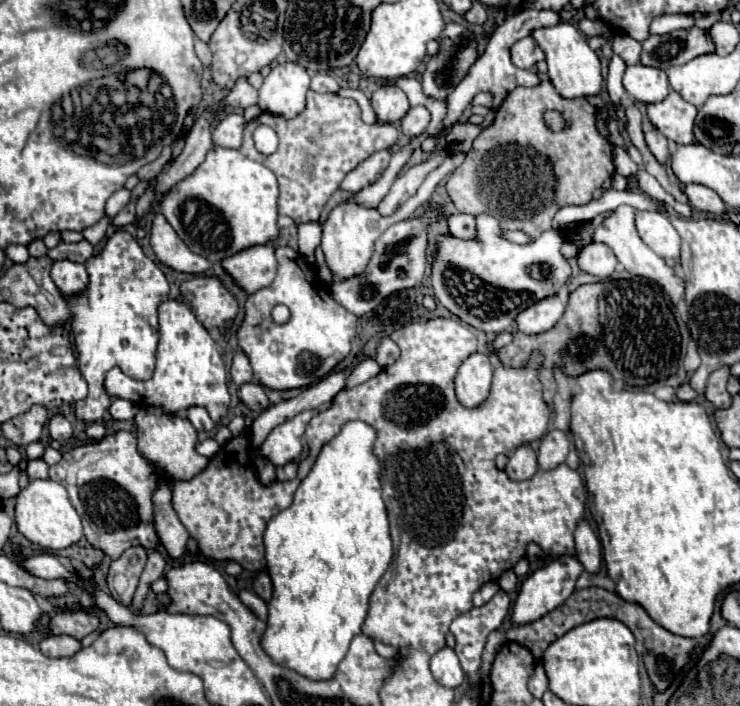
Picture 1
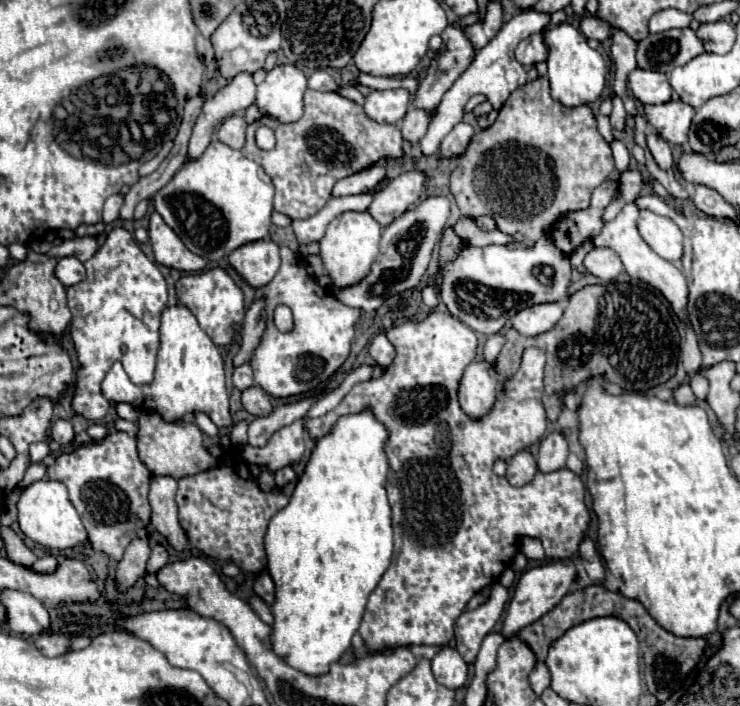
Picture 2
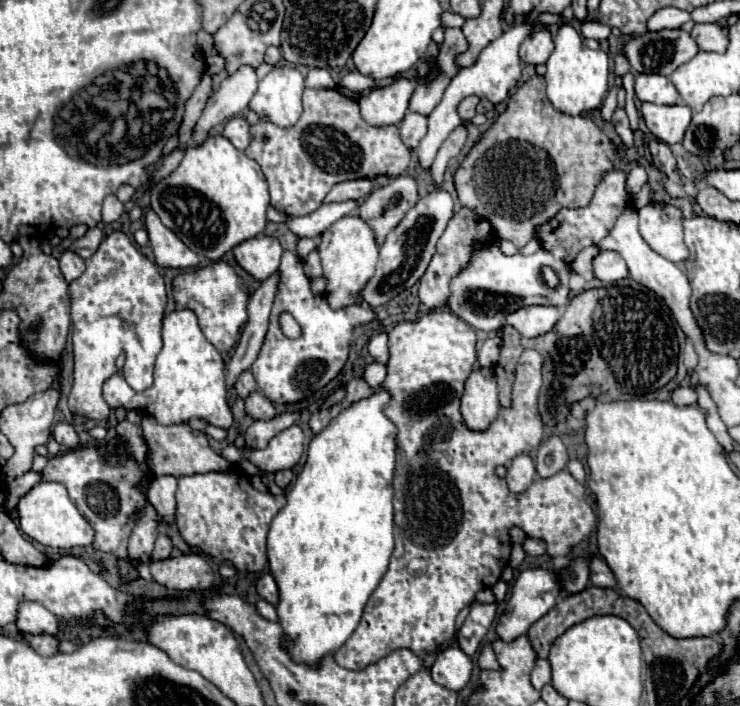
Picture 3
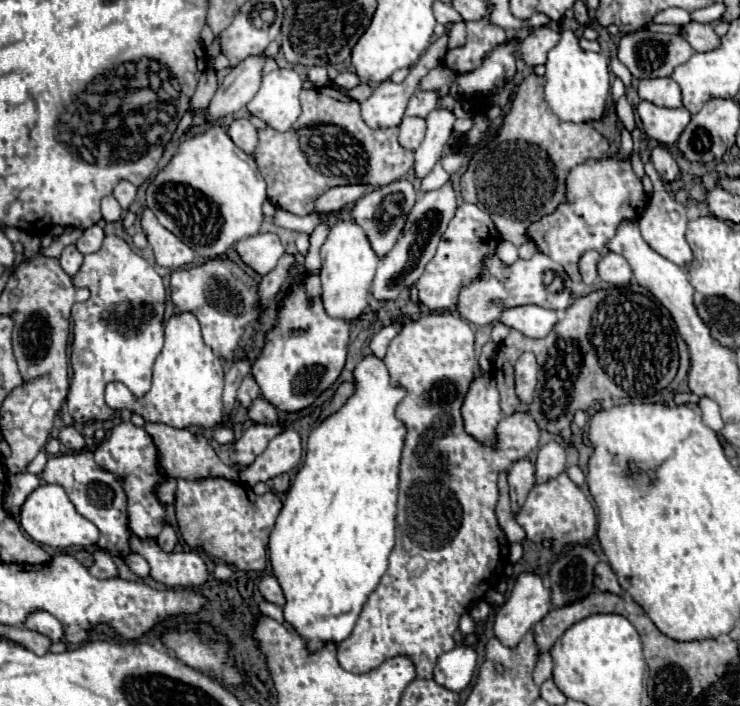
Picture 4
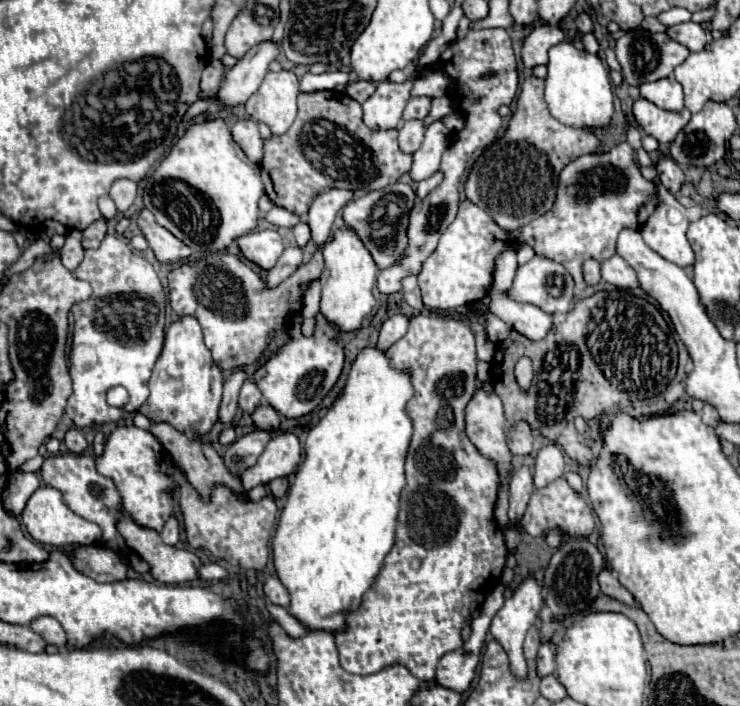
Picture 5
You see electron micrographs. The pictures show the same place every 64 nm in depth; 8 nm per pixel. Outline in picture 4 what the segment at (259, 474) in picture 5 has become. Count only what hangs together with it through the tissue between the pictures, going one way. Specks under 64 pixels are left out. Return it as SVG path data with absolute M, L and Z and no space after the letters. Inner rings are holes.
M288 428L276 438L272 438L268 448L260 456L256 456L256 460L244 472L240 472L240 482L244 482L250 488L256 482L268 482L278 474L294 470L300 464L300 458L302 458L300 434Z

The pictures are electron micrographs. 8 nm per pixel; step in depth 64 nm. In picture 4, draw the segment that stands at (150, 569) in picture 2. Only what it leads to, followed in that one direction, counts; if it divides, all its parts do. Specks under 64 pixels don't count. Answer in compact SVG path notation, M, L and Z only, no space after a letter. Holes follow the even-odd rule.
M164 526L164 530L160 532L160 536L158 536L158 546L164 550L164 552L172 552L174 550L174 546L176 546L176 542L178 542L178 538L176 538L176 534L174 534L174 528L172 526Z

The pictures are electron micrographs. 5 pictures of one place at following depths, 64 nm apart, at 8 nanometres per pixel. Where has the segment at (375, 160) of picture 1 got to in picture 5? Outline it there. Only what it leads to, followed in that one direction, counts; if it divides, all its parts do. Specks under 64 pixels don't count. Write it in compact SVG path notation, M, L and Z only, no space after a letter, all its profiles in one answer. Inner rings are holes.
M328 190L320 194L308 212L308 226L312 230L312 242L316 248L324 246L330 238L330 226L334 224L336 214L354 198L354 190Z

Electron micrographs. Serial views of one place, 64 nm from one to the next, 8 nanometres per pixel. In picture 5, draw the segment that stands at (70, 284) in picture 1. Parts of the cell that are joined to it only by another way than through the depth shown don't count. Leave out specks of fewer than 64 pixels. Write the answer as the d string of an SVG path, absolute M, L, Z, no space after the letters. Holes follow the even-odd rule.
M72 230L70 236L66 238L64 248L60 250L60 260L64 264L64 268L68 268L70 272L74 272L80 266L80 260L84 258L84 250L80 248L80 230Z

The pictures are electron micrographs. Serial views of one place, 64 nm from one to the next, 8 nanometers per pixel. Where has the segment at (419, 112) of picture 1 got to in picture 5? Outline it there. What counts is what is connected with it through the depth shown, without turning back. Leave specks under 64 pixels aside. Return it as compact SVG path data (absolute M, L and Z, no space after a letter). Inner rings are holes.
M406 120L400 126L400 136L398 136L400 150L408 152L408 154L414 154L424 140L424 130L426 128L424 128L422 120Z

